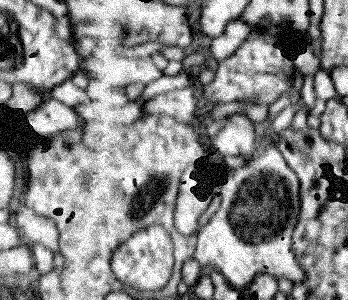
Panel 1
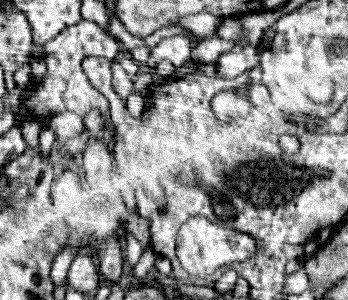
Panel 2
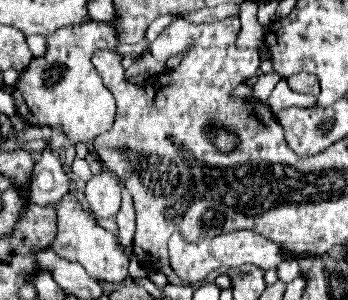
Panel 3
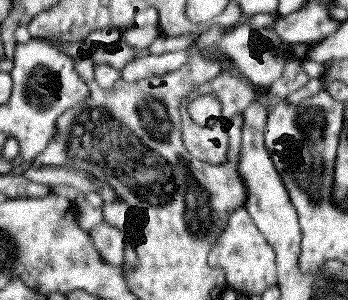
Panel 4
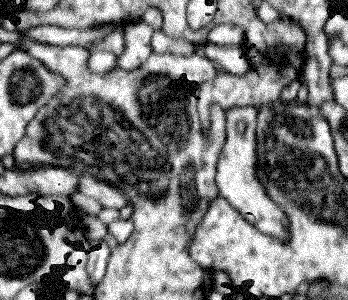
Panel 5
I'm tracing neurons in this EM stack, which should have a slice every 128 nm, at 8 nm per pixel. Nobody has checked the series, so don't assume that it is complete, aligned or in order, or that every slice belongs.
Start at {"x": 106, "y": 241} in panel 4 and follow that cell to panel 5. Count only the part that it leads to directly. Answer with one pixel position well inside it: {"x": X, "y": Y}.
{"x": 99, "y": 255}

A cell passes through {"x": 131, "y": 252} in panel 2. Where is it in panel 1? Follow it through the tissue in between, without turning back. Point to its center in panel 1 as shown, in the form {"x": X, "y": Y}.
{"x": 223, "y": 295}

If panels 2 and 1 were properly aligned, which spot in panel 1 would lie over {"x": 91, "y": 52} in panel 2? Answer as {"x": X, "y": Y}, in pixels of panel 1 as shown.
{"x": 246, "y": 57}

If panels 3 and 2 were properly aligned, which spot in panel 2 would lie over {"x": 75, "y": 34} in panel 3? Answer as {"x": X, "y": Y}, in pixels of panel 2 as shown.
{"x": 63, "y": 36}

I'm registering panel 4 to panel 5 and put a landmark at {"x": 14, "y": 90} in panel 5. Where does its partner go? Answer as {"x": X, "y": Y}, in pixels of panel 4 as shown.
{"x": 23, "y": 97}

